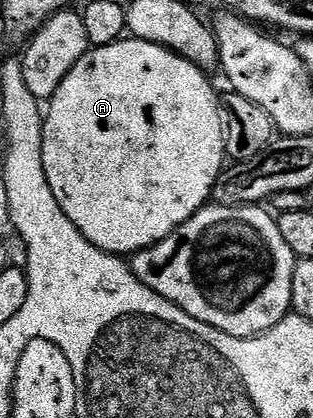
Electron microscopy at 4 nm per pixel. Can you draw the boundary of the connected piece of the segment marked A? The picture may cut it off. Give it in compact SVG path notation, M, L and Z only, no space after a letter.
M124 38L100 48L92 47L91 51L86 52L81 58L81 62L77 62L77 66L69 70L65 82L61 82L57 94L51 97L45 108L43 165L45 178L49 178L49 186L53 190L53 198L57 198L69 222L73 222L73 226L77 226L77 230L81 230L81 234L85 234L85 238L93 242L93 246L112 254L140 252L141 249L153 246L169 234L173 234L173 230L177 230L189 218L193 218L193 214L197 214L199 209L212 199L215 184L225 167L227 138L221 96L220 93L215 93L215 88L207 76L210 75L204 69L198 68L193 62L181 58L175 52L157 46L153 42L134 38Z

